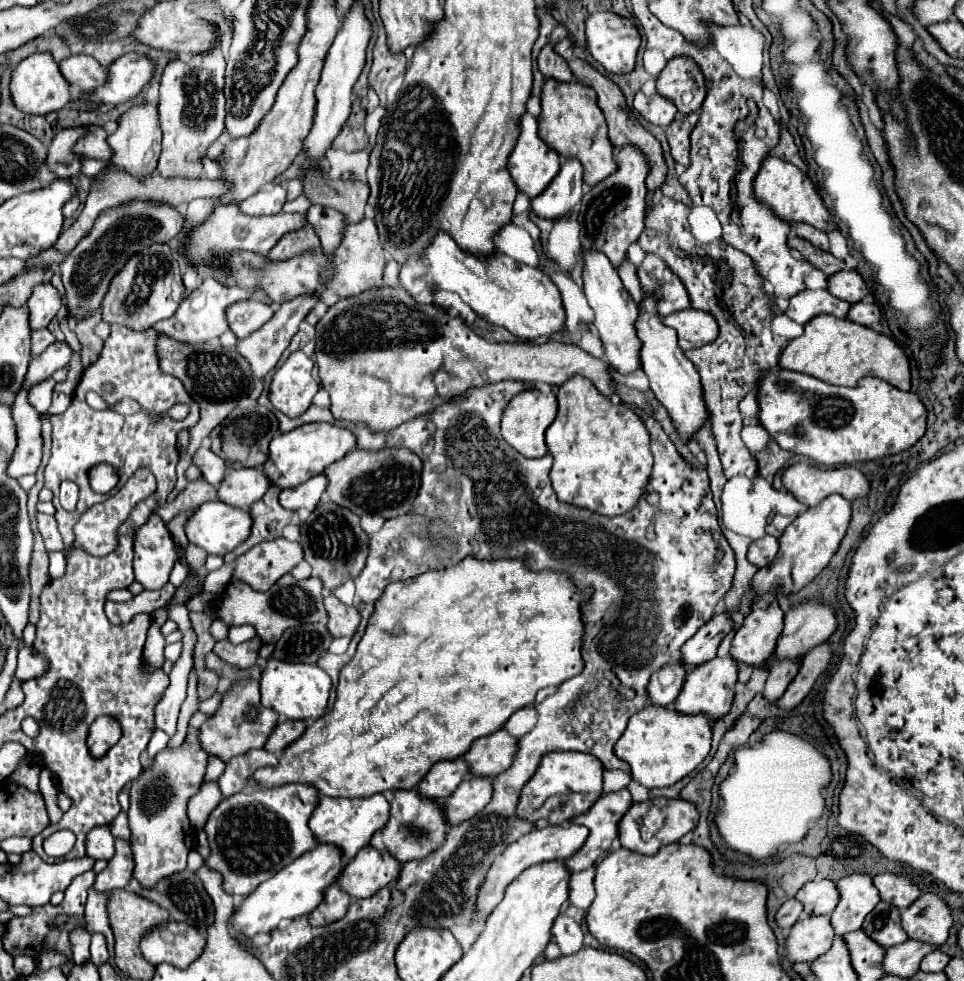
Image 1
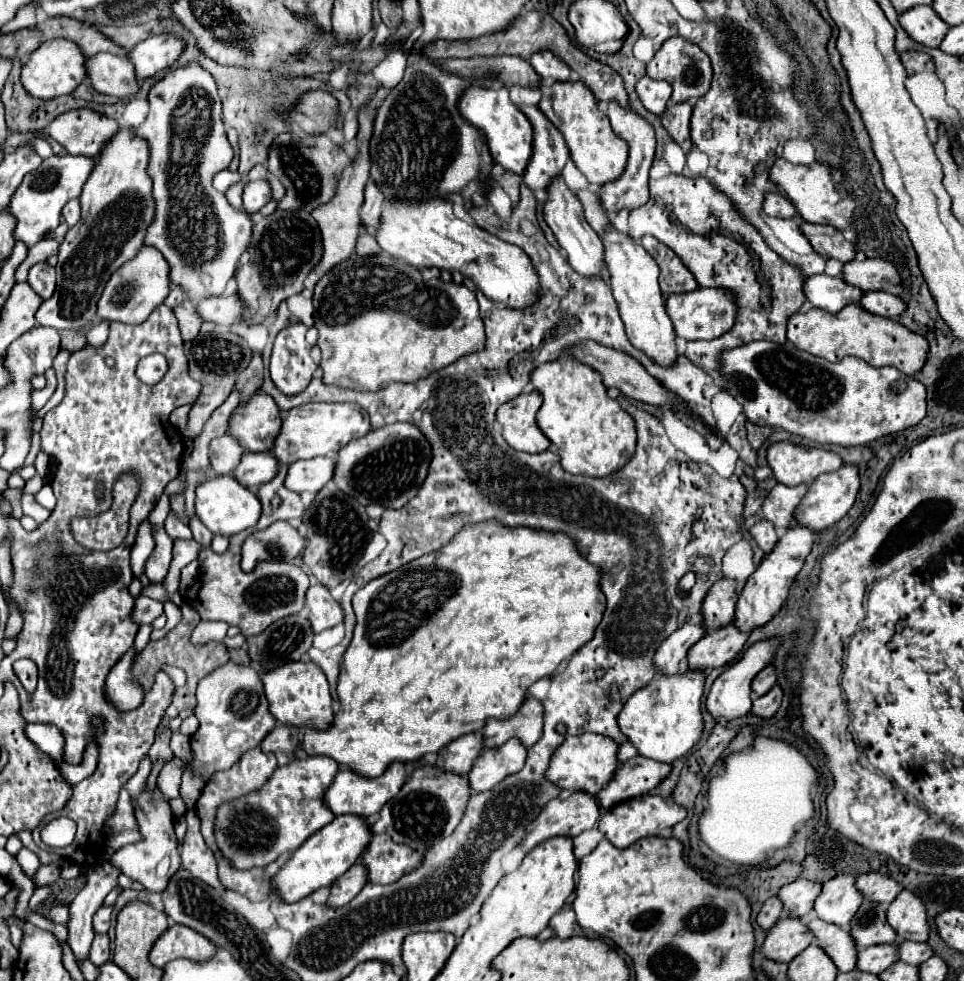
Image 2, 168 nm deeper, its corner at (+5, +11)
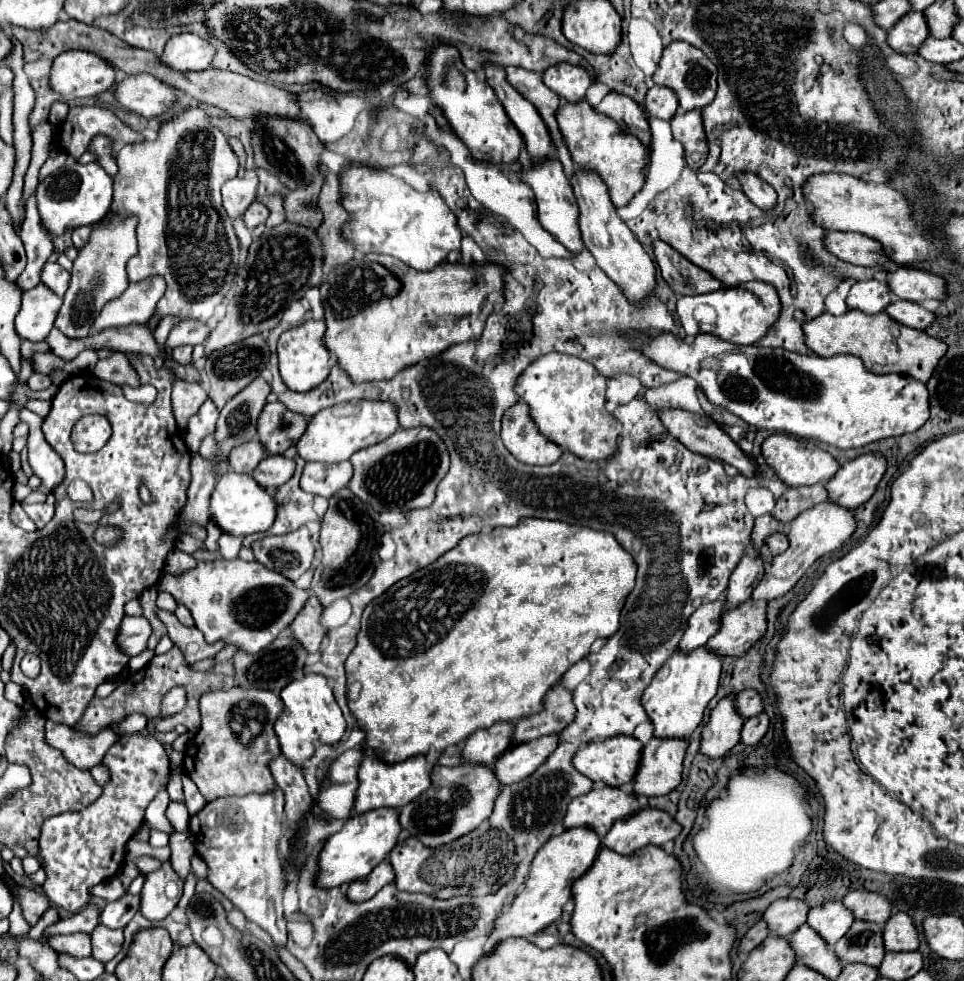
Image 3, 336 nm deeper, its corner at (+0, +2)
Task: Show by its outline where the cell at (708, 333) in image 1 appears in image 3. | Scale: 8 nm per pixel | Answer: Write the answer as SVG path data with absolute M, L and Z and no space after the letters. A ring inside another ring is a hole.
M758 280L726 290L720 288L708 294L682 296L678 300L680 324L688 336L708 332L734 344L756 344L758 340L762 340L778 320L780 310L782 310L782 302L776 288L768 282L758 282Z

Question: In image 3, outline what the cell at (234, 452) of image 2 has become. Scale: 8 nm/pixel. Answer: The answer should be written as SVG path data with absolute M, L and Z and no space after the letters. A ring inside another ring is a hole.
M258 438L238 446L232 450L230 454L230 468L234 472L244 472L244 474L252 474L252 470L260 464L260 460L266 456L266 448L262 446L262 442Z

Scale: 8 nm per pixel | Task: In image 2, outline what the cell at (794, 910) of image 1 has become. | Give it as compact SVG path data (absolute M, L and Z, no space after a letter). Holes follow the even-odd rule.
M769 897L769 899L765 901L765 905L763 905L763 909L761 909L759 915L757 915L757 923L769 931L769 929L779 921L781 913L783 913L783 903L781 903L781 899L779 899L779 897Z

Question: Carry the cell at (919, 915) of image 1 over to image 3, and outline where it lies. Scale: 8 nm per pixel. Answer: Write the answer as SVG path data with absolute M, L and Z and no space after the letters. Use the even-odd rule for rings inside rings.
M898 912L888 918L882 932L884 948L888 952L912 952L918 950L918 934L908 914Z

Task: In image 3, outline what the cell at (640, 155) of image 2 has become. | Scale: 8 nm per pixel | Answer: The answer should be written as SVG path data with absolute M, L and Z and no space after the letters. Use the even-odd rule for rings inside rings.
M610 92L608 96L602 98L602 102L594 110L614 118L618 126L622 126L622 130L638 136L644 144L650 144L650 130L648 130L644 110L626 94Z

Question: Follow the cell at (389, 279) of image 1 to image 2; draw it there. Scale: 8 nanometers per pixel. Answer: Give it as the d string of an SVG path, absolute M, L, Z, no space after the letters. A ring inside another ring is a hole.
M361 227L361 231L359 231L359 239L357 239L357 253L359 253L359 255L361 255L361 253L365 253L365 255L379 255L379 253L383 253L381 247L377 247L375 237L369 235L363 227Z

